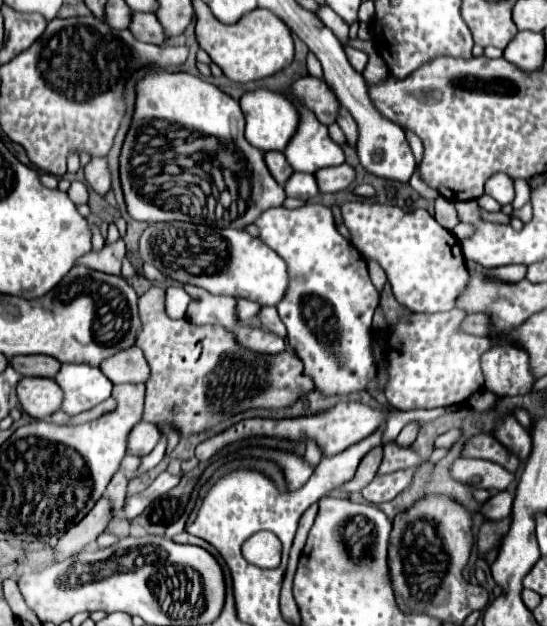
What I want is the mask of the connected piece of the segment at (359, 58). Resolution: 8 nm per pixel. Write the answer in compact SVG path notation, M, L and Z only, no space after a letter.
M348 47L346 49L346 55L348 55L348 61L350 61L350 65L356 69L356 71L364 71L364 67L366 67L366 63L368 63L368 55L364 53L364 51L358 51L358 49L354 49L354 47Z

